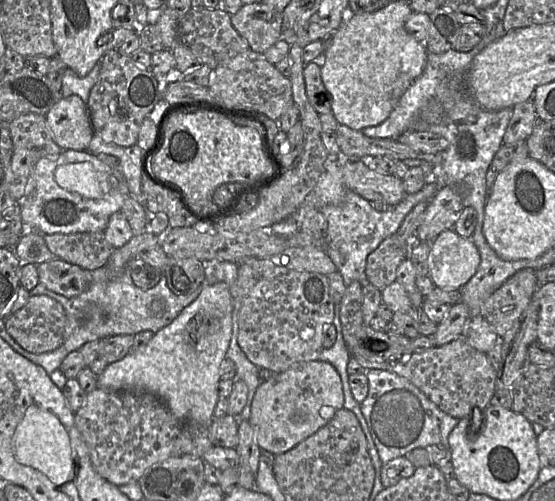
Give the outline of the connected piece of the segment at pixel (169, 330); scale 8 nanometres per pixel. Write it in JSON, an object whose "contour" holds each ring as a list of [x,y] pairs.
{"contour":[[[226,283],[203,286],[197,299],[183,309],[169,325],[156,332],[144,349],[130,351],[121,360],[108,364],[98,376],[97,388],[109,392],[152,393],[167,406],[178,421],[189,427],[210,428],[219,399],[220,366],[226,357],[232,336],[232,312],[233,300]]]}

